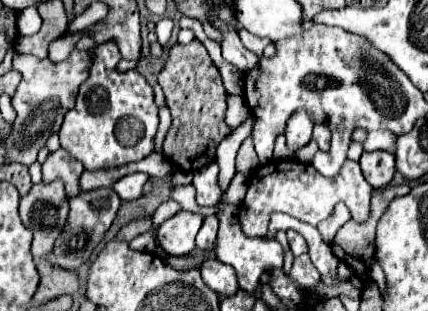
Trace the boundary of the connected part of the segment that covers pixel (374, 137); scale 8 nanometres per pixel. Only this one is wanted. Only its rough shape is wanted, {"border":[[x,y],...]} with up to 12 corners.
{"border":[[368,131],[364,151],[392,151],[396,137],[388,131]]}

